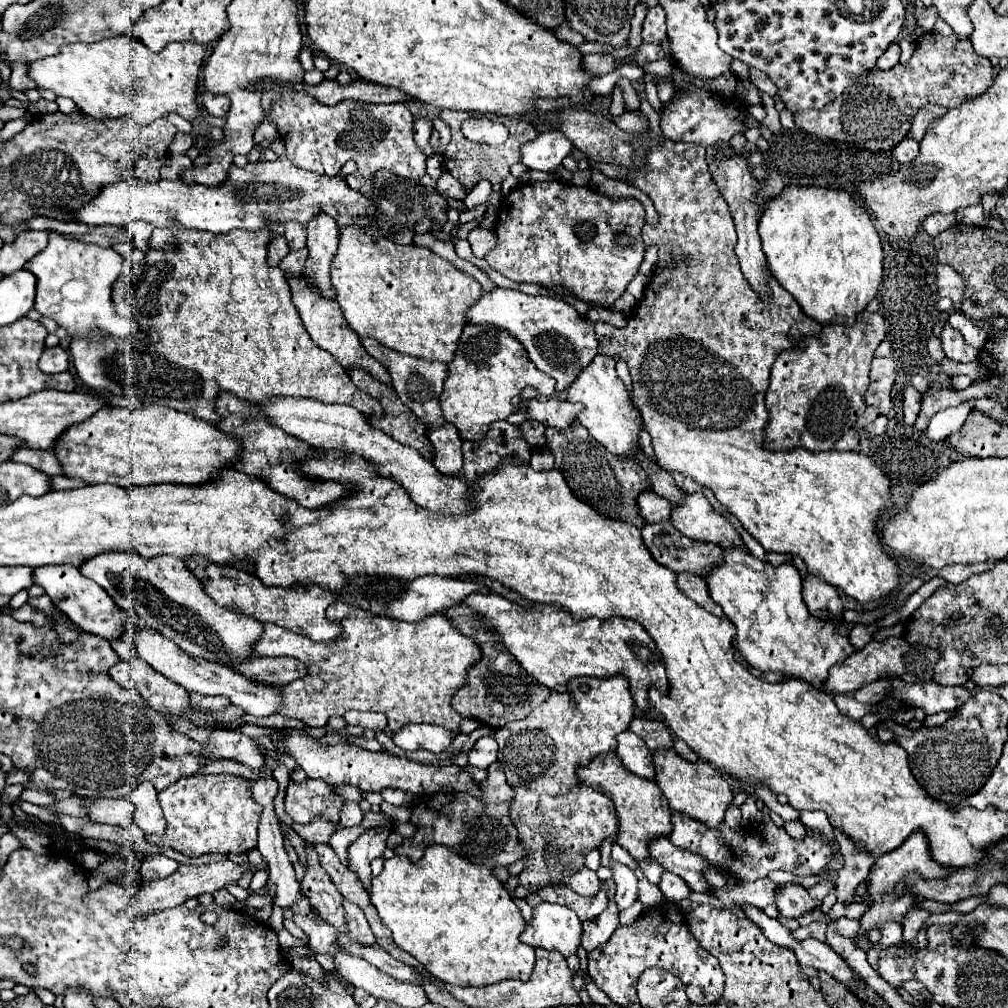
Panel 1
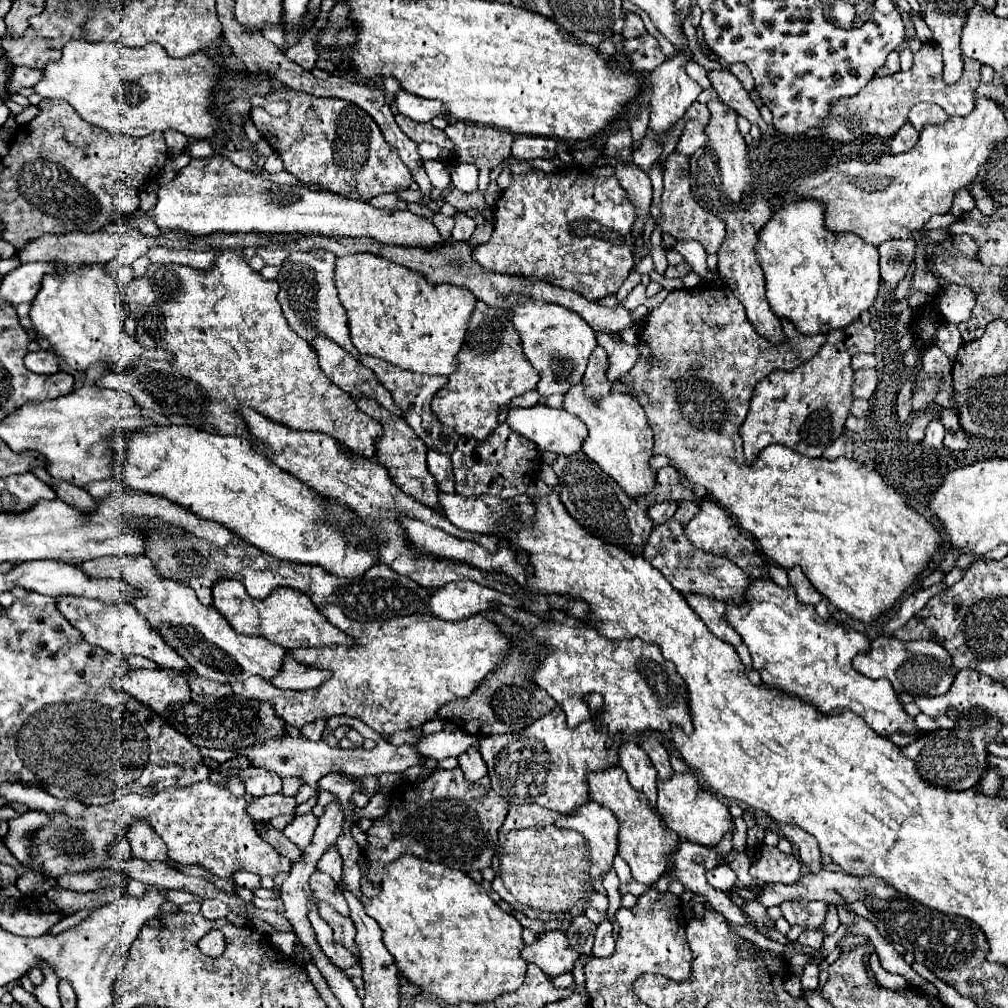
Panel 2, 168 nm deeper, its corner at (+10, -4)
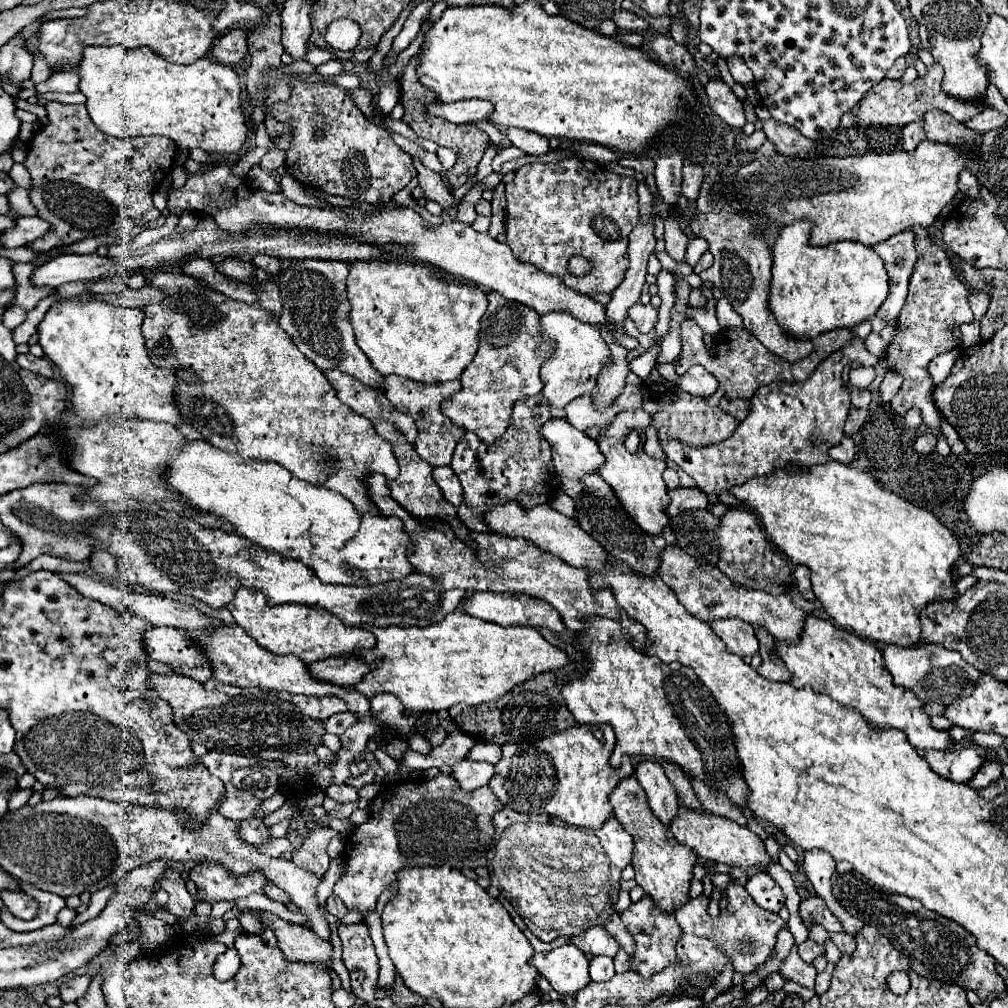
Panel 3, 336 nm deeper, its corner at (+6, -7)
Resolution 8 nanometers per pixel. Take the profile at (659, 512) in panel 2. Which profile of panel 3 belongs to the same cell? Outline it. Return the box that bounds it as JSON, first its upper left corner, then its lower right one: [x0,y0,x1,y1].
[667,486,709,516]

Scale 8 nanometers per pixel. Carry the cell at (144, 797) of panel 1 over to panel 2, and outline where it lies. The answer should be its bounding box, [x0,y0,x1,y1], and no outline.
[127,821,169,861]

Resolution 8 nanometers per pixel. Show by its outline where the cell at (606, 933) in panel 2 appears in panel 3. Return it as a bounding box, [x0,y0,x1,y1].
[589,956,615,982]

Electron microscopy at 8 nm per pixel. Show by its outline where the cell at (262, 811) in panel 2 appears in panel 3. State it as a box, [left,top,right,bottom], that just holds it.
[219,782,261,822]

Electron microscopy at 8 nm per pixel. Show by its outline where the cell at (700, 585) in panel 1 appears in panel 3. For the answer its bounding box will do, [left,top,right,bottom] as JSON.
[709,618,759,658]

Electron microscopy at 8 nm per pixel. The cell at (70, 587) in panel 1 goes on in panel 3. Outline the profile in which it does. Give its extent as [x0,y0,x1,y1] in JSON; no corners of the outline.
[143,628,213,684]

